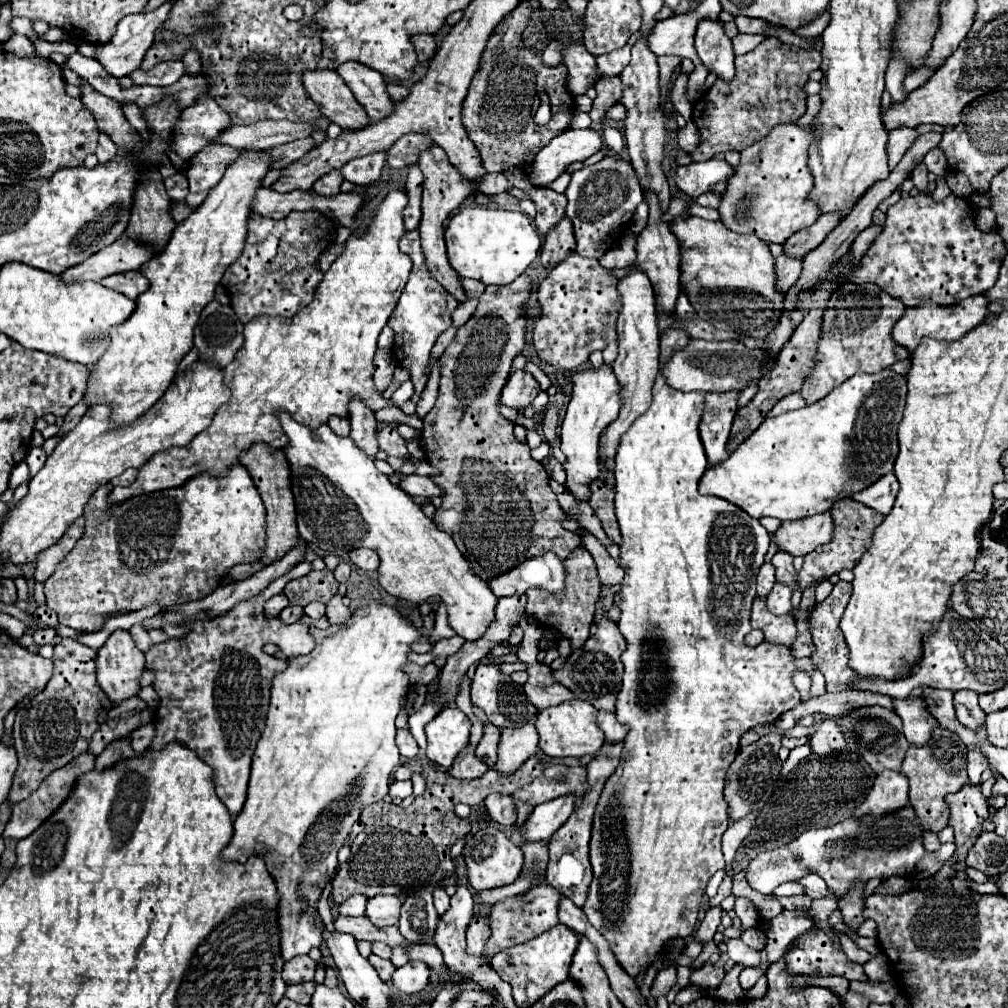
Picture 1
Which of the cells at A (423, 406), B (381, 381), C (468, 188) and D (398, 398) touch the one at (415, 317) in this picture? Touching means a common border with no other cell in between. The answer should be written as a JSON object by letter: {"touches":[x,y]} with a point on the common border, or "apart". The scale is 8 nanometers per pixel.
{"A":{"touches":[426,383]},"B":{"touches":[394,356]},"C":{"touches":[430,270]},"D":{"touches":[413,385]}}

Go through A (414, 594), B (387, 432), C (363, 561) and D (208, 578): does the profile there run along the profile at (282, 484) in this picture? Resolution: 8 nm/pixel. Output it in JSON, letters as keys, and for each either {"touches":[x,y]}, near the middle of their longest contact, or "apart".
{"A":{"touches":[291,491]},"B":"apart","C":"apart","D":{"touches":[262,503]}}

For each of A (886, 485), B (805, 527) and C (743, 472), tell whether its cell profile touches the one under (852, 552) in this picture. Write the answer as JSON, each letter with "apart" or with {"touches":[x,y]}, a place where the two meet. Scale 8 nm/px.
{"A":{"touches":[867,505]},"B":{"touches":[830,538]},"C":{"touches":[838,499]}}

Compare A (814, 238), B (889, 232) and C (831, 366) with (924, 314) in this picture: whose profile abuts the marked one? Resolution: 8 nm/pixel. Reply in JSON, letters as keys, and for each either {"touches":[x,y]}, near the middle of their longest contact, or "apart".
{"A":"apart","B":{"touches":[943,303]},"C":{"touches":[894,338]}}

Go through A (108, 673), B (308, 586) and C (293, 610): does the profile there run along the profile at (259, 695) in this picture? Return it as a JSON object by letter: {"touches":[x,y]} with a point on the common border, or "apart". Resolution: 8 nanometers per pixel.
{"A":{"touches":[144,661]},"B":{"touches":[295,578]},"C":{"touches":[284,621]}}

